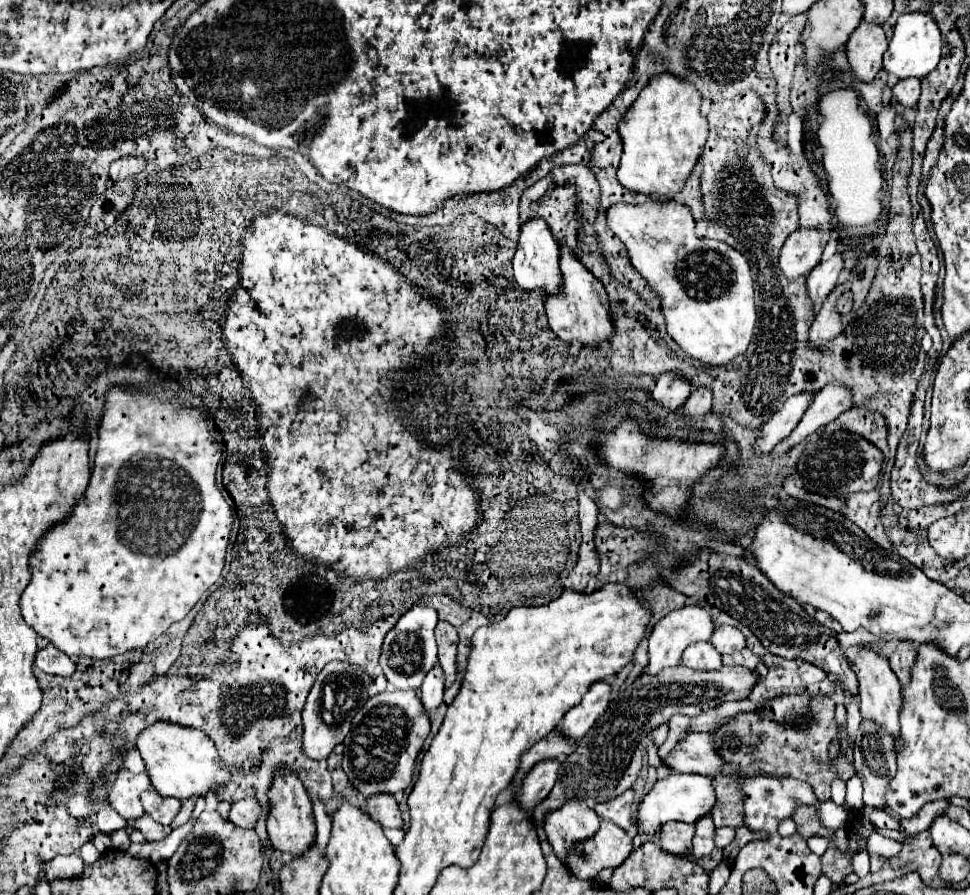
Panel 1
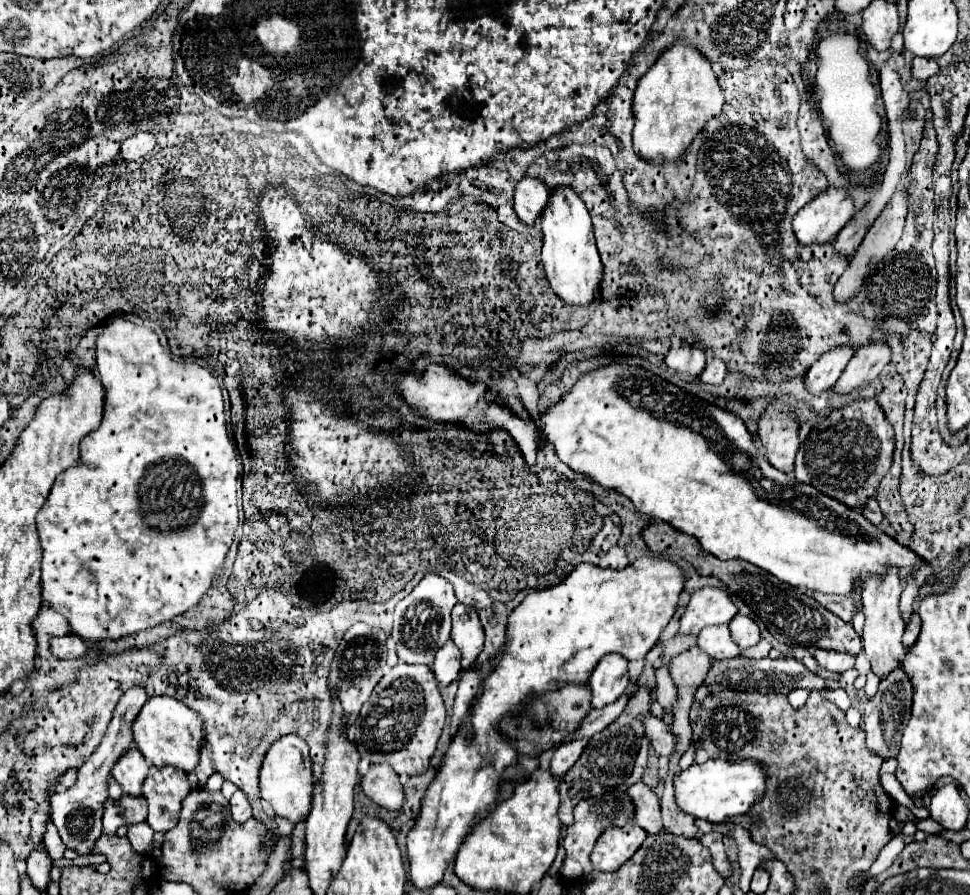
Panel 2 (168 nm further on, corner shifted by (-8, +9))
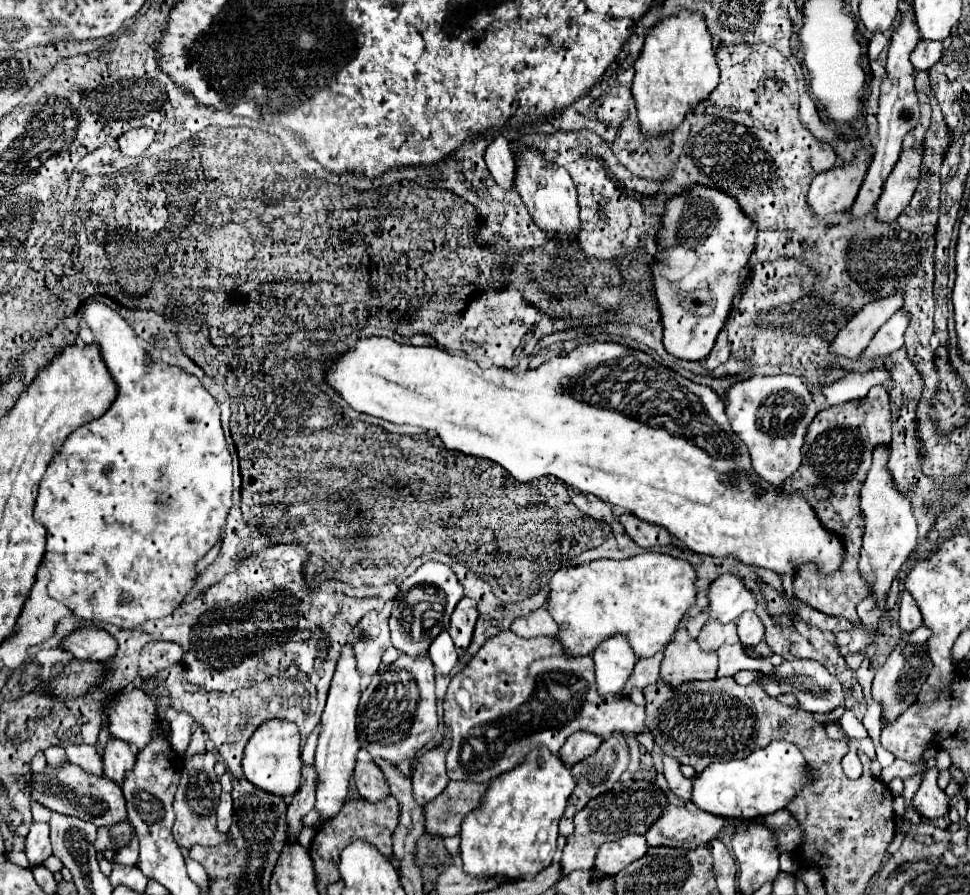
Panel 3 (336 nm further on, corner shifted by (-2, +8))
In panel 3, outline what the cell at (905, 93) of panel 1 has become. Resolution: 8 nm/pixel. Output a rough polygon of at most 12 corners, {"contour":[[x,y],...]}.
{"contour":[[922,39],[912,51],[916,71],[928,71],[942,57],[942,43]]}

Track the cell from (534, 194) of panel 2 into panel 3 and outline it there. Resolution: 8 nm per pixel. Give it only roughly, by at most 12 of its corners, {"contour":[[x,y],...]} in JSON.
{"contour":[[508,139],[486,147],[488,171],[504,189],[514,187],[516,157]]}

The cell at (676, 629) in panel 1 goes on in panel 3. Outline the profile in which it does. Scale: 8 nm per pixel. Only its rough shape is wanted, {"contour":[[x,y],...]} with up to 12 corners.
{"contour":[[720,575],[710,585],[710,617],[736,621],[756,609],[740,575]]}

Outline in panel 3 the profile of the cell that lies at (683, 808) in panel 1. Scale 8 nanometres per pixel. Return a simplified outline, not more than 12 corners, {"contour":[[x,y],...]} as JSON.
{"contour":[[796,745],[714,763],[692,803],[728,819],[784,809],[812,781]]}

